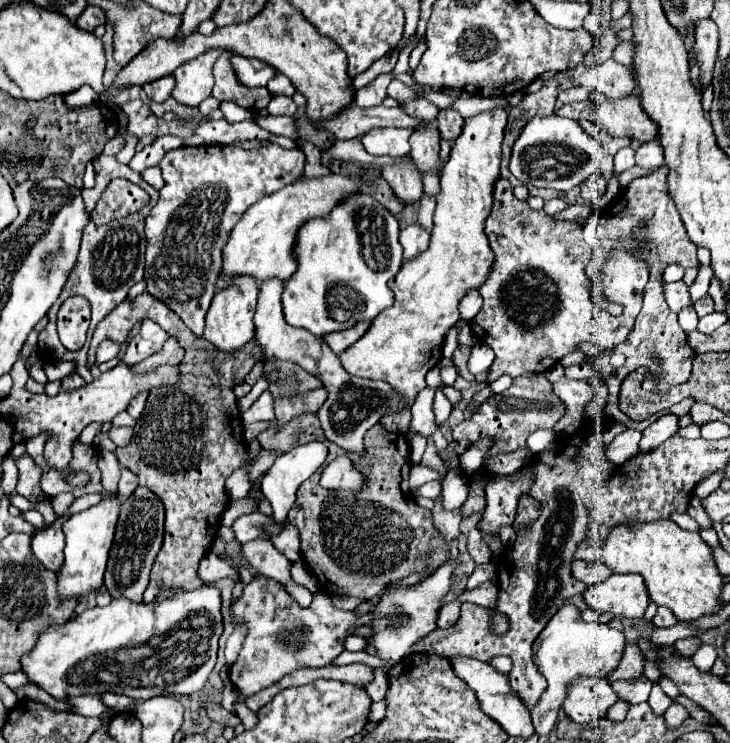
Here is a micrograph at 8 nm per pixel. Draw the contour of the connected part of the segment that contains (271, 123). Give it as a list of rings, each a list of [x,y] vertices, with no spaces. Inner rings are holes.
[[[253,113],[251,119],[253,119],[253,123],[257,123],[261,129],[265,129],[269,133],[297,139],[297,127],[295,127],[295,119],[293,117],[273,117],[273,115],[259,117],[259,113]]]

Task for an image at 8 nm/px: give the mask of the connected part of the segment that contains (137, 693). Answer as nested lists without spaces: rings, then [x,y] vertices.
[[[201,585],[193,591],[185,591],[185,589],[171,589],[163,595],[161,603],[155,603],[157,607],[155,609],[147,609],[145,603],[139,603],[135,605],[133,601],[123,601],[123,599],[113,599],[107,607],[93,607],[93,609],[87,609],[83,611],[81,615],[69,619],[67,623],[63,625],[51,625],[37,641],[37,645],[25,653],[21,657],[21,671],[27,675],[29,683],[35,683],[37,687],[45,689],[51,697],[55,699],[65,699],[65,697],[79,697],[79,695],[101,695],[101,693],[107,693],[107,691],[113,691],[113,693],[121,693],[121,695],[127,695],[131,699],[137,699],[137,701],[145,701],[145,699],[151,699],[151,697],[157,697],[157,695],[191,695],[195,691],[199,691],[205,683],[207,683],[207,677],[209,673],[213,671],[215,667],[215,659],[217,659],[217,641],[219,641],[219,635],[223,631],[223,621],[221,621],[221,593],[217,587],[213,585]]]

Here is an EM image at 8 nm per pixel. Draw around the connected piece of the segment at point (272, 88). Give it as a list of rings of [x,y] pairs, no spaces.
[[[277,73],[265,87],[269,89],[271,95],[289,95],[289,97],[291,97],[291,95],[295,93],[295,87],[291,85],[289,77],[285,77],[285,75],[281,75],[281,73]]]

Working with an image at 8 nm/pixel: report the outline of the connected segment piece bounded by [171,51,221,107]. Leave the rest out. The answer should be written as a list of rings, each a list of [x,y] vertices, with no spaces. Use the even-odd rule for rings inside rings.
[[[219,51],[203,53],[203,57],[195,57],[195,61],[187,61],[187,65],[181,65],[175,71],[177,85],[171,95],[177,99],[177,103],[197,107],[203,99],[211,95],[211,67],[219,55]]]

